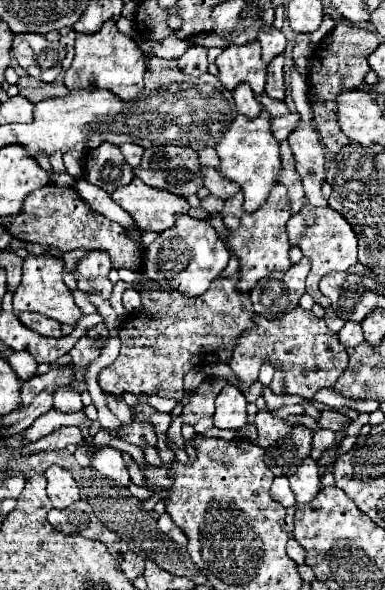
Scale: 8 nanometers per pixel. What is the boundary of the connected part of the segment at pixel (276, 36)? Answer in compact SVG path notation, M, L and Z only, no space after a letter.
M270 27L270 31L260 31L258 33L258 41L262 47L262 61L268 65L274 57L278 57L280 53L284 53L286 49L286 37L280 29Z

